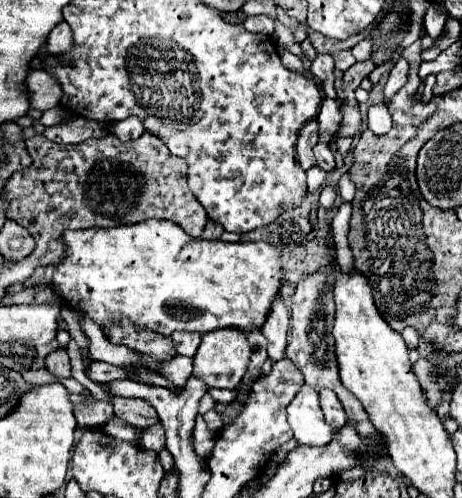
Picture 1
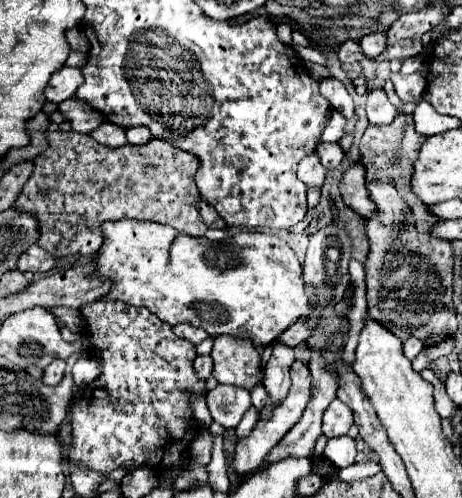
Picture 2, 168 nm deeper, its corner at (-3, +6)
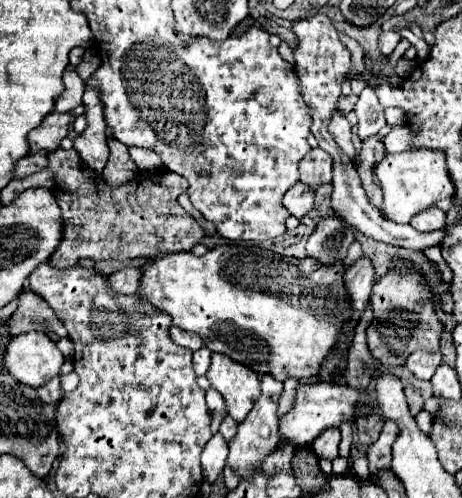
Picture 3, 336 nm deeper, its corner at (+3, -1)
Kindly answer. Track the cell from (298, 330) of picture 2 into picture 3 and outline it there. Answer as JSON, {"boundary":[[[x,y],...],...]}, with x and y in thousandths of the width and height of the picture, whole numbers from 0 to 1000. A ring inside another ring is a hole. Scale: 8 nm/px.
{"boundary":[[[773,484],[764,486],[753,500],[749,518],[742,522],[745,546],[766,524],[773,524],[784,514],[786,504],[781,492]]]}

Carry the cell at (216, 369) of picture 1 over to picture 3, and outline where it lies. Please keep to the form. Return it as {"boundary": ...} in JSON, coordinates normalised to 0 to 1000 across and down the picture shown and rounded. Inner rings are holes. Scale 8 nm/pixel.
{"boundary":[[[476,709],[459,713],[459,733],[446,757],[455,773],[485,797],[489,829],[511,849],[524,849],[563,797],[563,757],[537,737],[524,737]]]}

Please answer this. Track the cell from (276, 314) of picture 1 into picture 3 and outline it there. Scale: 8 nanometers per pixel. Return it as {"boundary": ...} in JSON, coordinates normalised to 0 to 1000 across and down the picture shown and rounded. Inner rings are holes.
{"boundary":[[[567,753],[567,793],[550,809],[550,821],[541,825],[541,833],[515,853],[519,861],[515,861],[511,878],[494,890],[494,898],[498,898],[494,934],[519,962],[545,962],[545,954],[554,954],[554,946],[567,946],[571,922],[602,902],[606,869],[602,869],[597,821],[602,821],[606,789],[610,789],[610,769],[597,765],[589,753]]]}

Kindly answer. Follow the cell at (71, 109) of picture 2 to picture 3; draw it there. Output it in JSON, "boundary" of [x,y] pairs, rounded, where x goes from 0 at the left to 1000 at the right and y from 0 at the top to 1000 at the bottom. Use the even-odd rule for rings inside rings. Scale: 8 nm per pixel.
{"boundary":[[[190,175],[182,187],[182,215],[190,255],[186,263],[160,279],[160,299],[169,303],[173,319],[190,327],[203,343],[221,343],[234,323],[234,279],[229,279],[229,247],[225,247],[225,211],[216,207],[216,179]]]}

